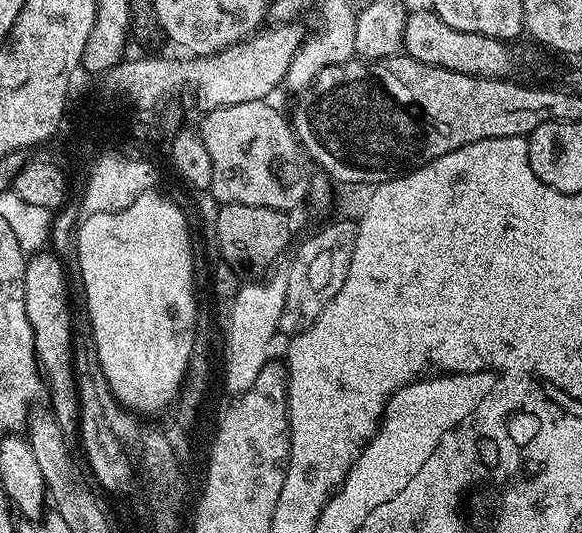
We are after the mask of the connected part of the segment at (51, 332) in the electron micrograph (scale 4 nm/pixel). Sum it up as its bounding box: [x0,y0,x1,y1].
[24,251,79,437]

